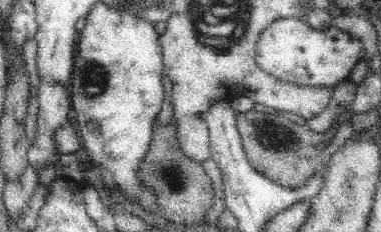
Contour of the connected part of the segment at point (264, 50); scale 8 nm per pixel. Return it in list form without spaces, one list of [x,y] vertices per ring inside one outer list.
[[[298,18],[275,20],[259,38],[256,62],[263,71],[299,85],[327,86],[348,80],[347,76],[363,58],[361,43],[347,31],[334,26],[318,30]]]

